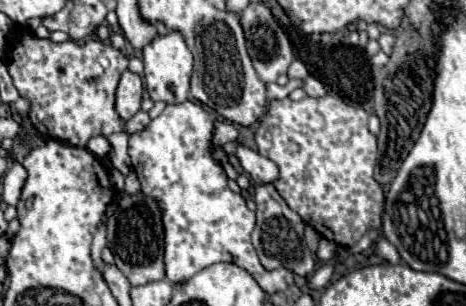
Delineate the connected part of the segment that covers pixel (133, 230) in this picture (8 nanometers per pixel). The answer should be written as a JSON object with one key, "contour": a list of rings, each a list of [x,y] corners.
{"contour":[[[126,194],[120,198],[116,210],[116,242],[114,248],[114,262],[124,272],[124,276],[130,280],[132,286],[140,286],[152,280],[164,280],[164,228],[162,228],[162,208],[158,208],[156,200],[150,200],[150,196],[138,194]]]}

